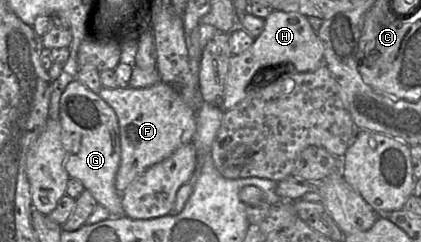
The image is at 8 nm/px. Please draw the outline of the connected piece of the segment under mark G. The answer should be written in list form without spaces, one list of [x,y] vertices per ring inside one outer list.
[[[75,79],[67,85],[61,96],[58,120],[62,127],[62,144],[66,153],[65,169],[69,176],[78,179],[84,188],[91,192],[97,203],[109,211],[111,217],[123,216],[122,194],[115,187],[121,160],[119,123],[115,111],[99,94]]]

